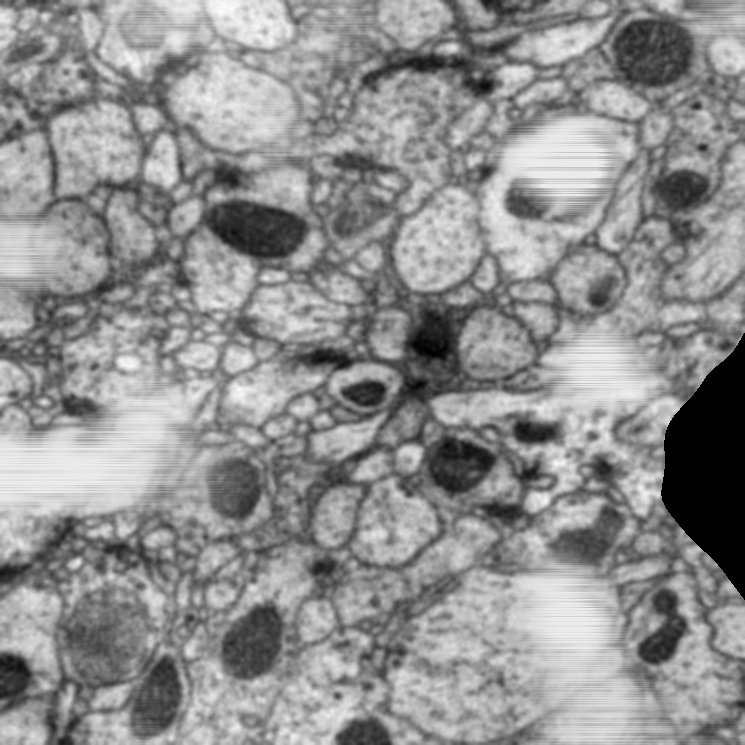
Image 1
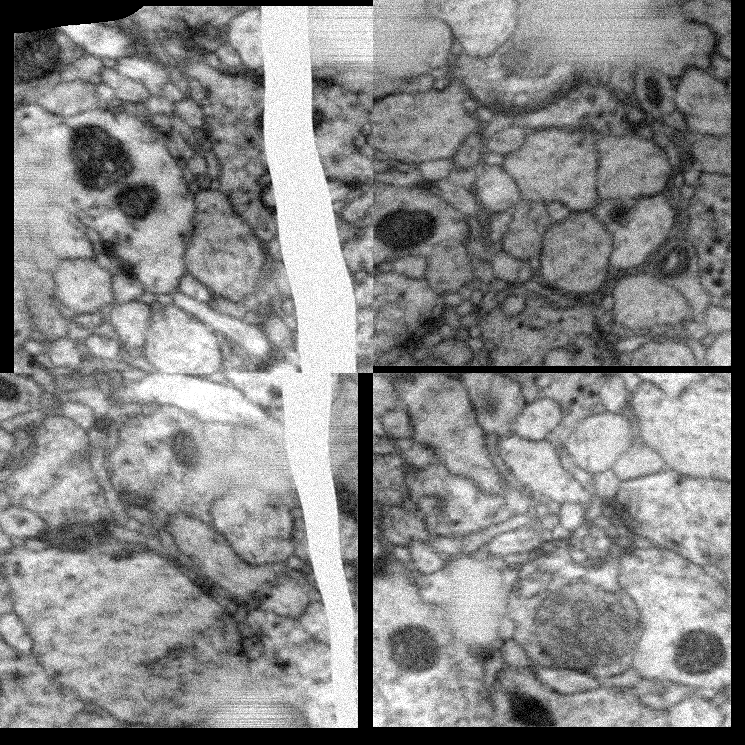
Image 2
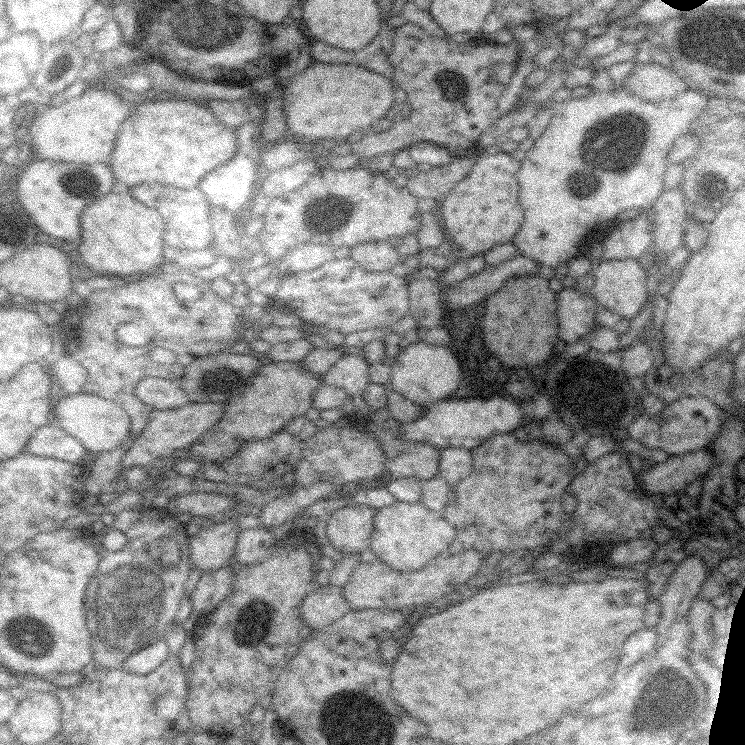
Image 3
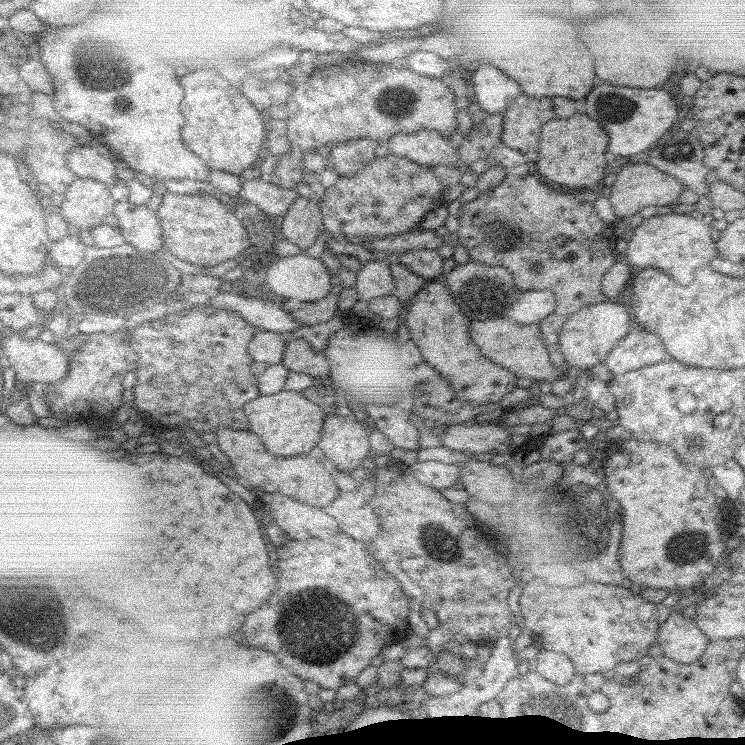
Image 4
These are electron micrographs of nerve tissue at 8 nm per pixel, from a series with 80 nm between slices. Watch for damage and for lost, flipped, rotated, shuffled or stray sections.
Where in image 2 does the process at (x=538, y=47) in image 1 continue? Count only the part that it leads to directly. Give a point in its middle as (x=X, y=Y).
(x=97, y=39)

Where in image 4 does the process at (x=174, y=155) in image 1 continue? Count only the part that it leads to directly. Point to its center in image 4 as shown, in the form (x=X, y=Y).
(x=493, y=91)

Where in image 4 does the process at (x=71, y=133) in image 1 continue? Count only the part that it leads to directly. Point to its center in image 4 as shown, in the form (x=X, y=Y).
(x=545, y=56)

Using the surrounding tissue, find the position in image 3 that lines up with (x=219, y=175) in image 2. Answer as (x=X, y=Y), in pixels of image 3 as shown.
(x=492, y=140)

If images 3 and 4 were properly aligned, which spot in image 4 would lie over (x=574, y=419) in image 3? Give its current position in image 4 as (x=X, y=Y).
(x=138, y=302)

